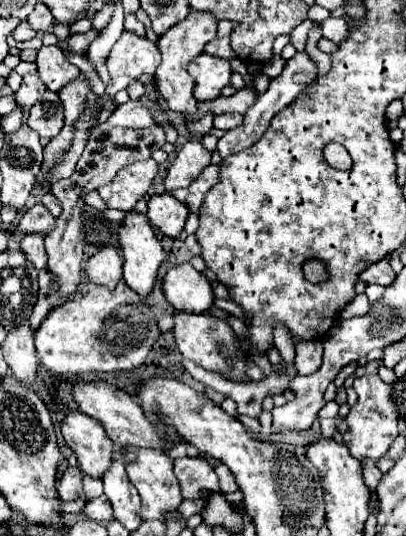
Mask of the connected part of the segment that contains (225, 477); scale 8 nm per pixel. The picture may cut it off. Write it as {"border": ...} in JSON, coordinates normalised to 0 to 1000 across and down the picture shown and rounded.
{"border":[[[539,864],[539,868],[530,871],[530,882],[534,882],[534,890],[539,890],[539,905],[544,905],[544,912],[549,912],[554,920],[574,920],[574,916],[589,912],[589,905],[579,901],[574,882],[569,882],[549,864]]]}

